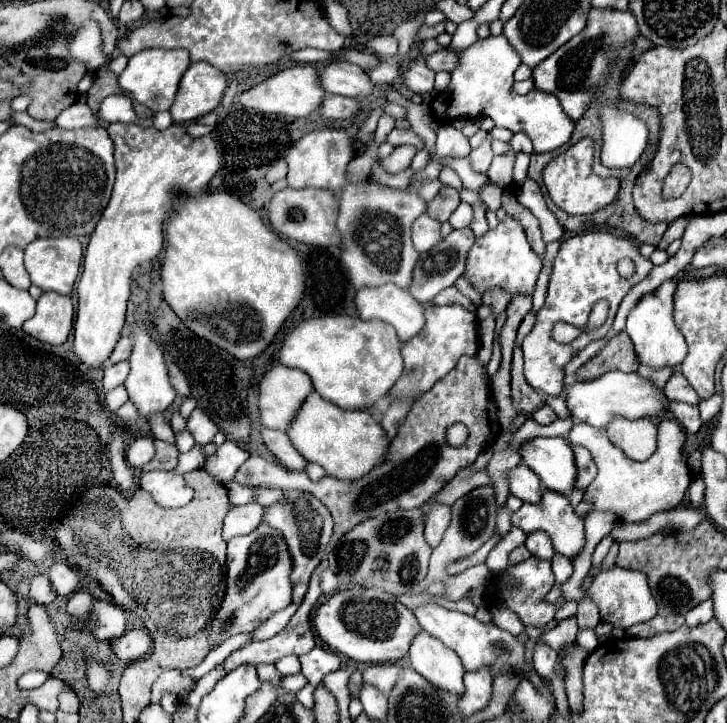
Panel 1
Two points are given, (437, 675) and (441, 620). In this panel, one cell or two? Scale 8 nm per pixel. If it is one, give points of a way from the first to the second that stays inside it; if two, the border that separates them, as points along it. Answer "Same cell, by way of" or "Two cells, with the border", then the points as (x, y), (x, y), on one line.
Two cells, with the border (421, 630), (427, 631), (432, 637), (436, 637), (437, 640), (446, 645), (448, 649), (456, 652), (456, 655), (462, 660), (465, 671)

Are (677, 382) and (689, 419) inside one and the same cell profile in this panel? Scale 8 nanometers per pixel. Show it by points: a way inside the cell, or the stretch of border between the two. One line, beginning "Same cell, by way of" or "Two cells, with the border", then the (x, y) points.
Two cells, with the border (670, 403), (682, 402), (691, 406), (698, 406)

